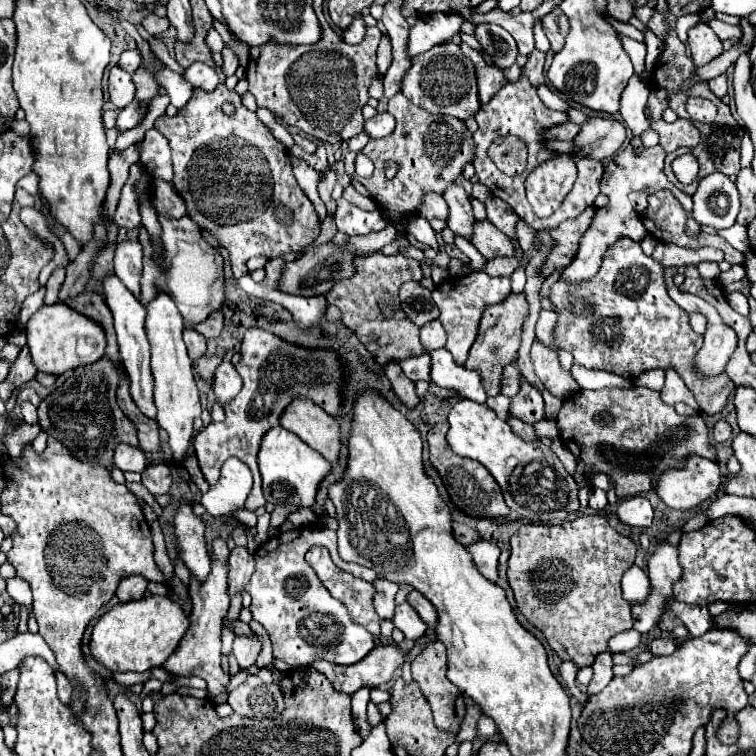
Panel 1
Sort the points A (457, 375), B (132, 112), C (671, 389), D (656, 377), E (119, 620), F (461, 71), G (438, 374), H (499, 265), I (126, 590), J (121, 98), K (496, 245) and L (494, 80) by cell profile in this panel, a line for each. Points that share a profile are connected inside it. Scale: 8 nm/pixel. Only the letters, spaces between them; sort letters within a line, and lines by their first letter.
A G
B
C
D
E
F
H
I
J
K
L

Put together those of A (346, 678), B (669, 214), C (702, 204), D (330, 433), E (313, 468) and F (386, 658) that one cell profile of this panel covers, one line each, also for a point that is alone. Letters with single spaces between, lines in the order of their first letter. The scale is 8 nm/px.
A F
B
C
D
E

